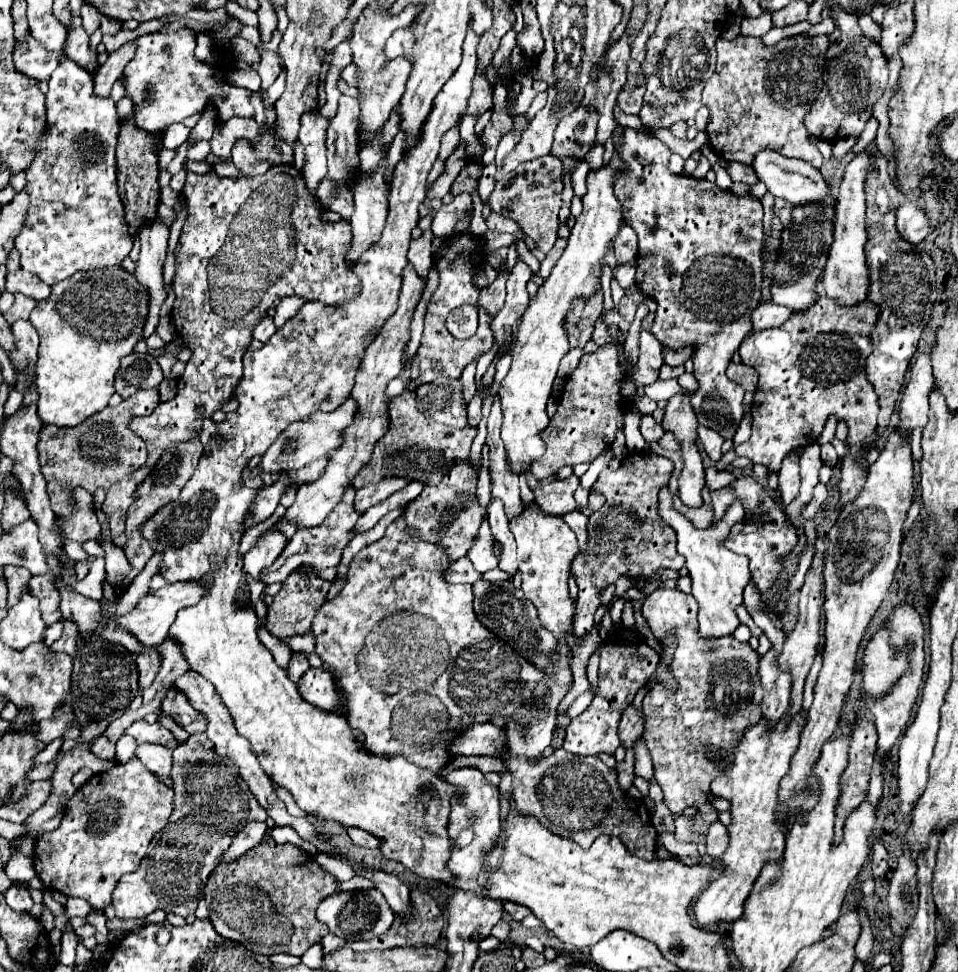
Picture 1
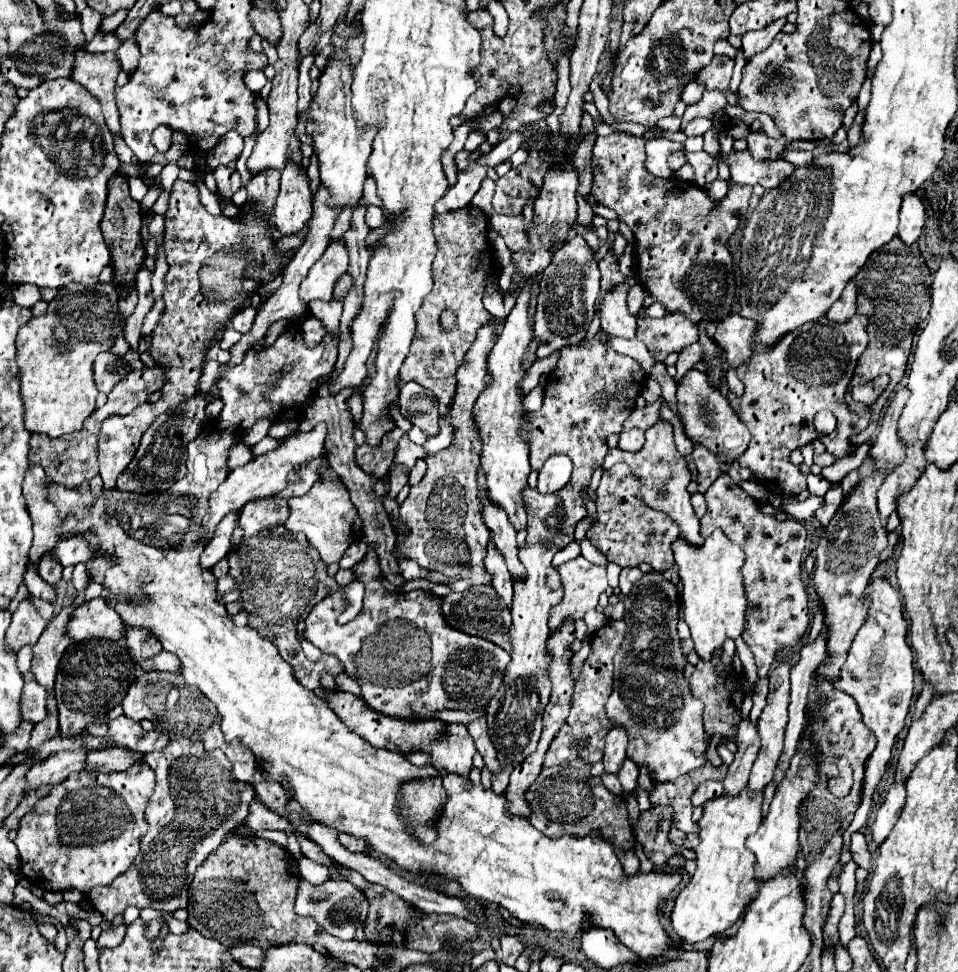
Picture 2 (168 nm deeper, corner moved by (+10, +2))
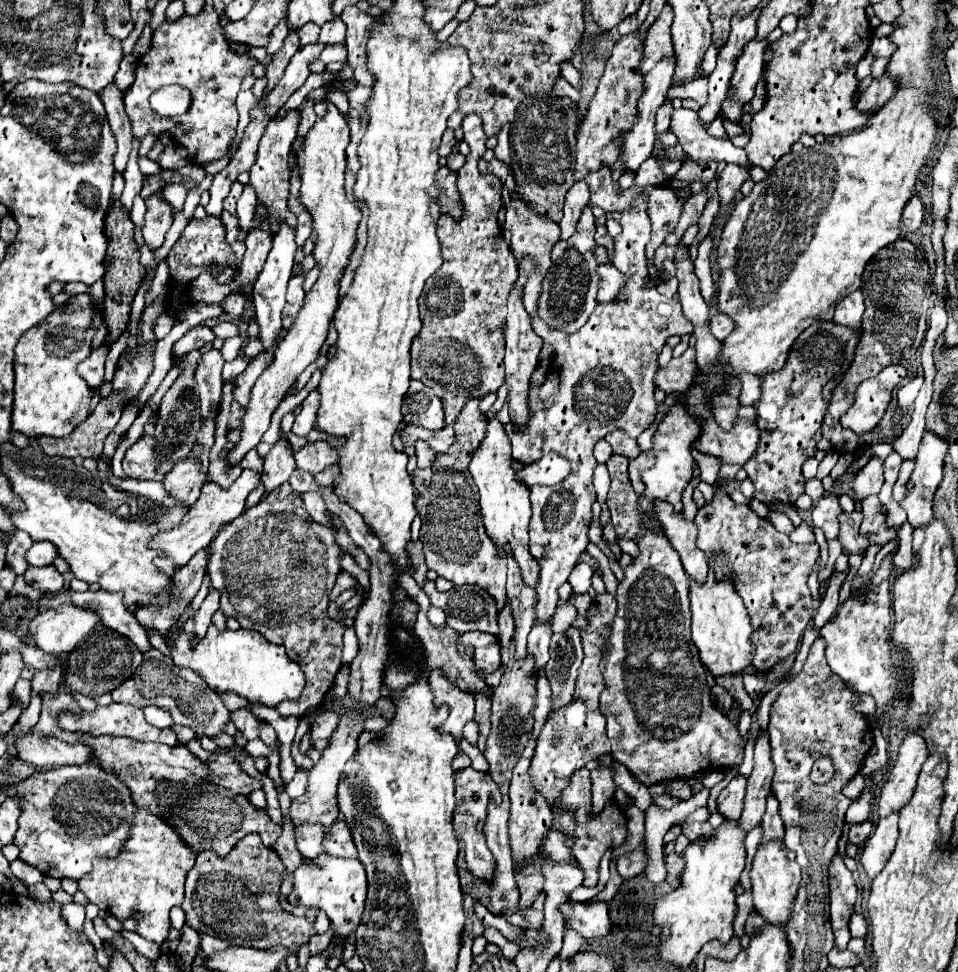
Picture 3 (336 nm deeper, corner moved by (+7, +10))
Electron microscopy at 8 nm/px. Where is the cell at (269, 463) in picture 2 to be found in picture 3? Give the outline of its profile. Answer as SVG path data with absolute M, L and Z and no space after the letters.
M243 470L243 474L235 480L235 484L231 484L229 490L221 490L215 482L205 482L203 488L201 488L201 496L197 500L197 504L191 506L191 510L183 516L183 520L173 526L173 530L165 530L165 532L159 532L151 542L149 542L149 548L157 548L161 552L163 558L157 558L155 564L157 568L165 574L165 576L173 576L173 572L177 572L179 568L183 568L189 558L193 558L199 550L207 548L209 542L213 540L213 536L217 534L217 530L235 520L241 512L243 512L243 506L245 506L245 498L249 496L249 492L259 484L259 474L251 472L251 470Z

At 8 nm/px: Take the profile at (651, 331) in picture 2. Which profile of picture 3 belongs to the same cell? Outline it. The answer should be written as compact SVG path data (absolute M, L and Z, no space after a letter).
M645 194L637 196L633 200L631 210L621 212L621 234L613 238L613 260L611 264L623 272L627 276L623 288L621 288L621 296L617 296L617 300L609 302L609 304L597 304L593 316L589 316L587 324L583 328L579 328L575 334L567 334L561 330L553 330L549 328L539 316L537 316L537 296L541 296L541 280L545 278L545 272L549 270L551 264L551 250L553 244L559 240L559 226L547 218L541 218L537 214L533 214L531 210L527 210L527 206L521 200L511 200L511 204L507 206L507 220L505 220L505 230L511 232L511 252L515 256L515 260L521 260L521 256L533 256L533 260L537 260L537 272L533 272L533 276L529 276L529 280L525 282L525 308L529 308L529 316L533 316L533 330L537 332L537 336L543 338L543 342L549 342L555 346L555 360L547 372L547 378L541 386L531 388L529 392L529 406L535 412L533 420L529 422L529 426L519 428L513 432L513 458L521 464L533 464L539 458L543 458L547 452L557 452L561 456L565 456L571 462L571 472L569 476L557 486L561 492L569 492L569 494L531 494L531 506L533 506L533 516L531 516L531 524L529 524L529 550L533 554L533 558L537 558L539 562L539 582L535 586L537 590L537 604L535 604L535 620L549 620L549 616L555 614L559 596L557 596L557 588L567 582L569 572L573 570L573 564L577 564L579 554L585 552L589 538L587 538L587 530L589 530L589 522L591 522L591 506L597 500L595 496L595 488L593 488L593 470L597 466L595 456L593 456L593 446L597 444L597 440L605 438L607 432L611 430L623 430L627 436L631 438L639 438L639 434L643 430L647 430L657 416L657 402L653 400L653 392L655 392L655 384L653 384L653 376L657 372L657 356L665 344L665 340L673 334L687 334L693 332L691 322L683 316L681 312L681 304L675 298L667 298L661 296L655 286L649 286L649 278L647 278L647 258L645 258L645 244L649 242L649 232L651 232L651 224L645 212Z

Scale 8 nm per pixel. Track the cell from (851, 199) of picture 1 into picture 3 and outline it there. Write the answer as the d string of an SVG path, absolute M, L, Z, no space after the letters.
M857 290L853 294L849 294L847 298L843 298L837 308L835 308L835 324L853 328L853 332L859 334L861 330L861 316L865 312L865 304L863 304L863 294Z

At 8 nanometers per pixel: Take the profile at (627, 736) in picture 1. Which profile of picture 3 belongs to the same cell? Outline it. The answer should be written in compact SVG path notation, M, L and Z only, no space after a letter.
M597 768L591 770L591 818L595 818L607 804L607 800L615 792L613 770L611 768Z

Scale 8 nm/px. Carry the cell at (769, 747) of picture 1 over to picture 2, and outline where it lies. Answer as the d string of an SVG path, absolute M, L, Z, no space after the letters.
M748 786L738 796L724 792L714 800L706 800L704 814L698 822L700 844L696 846L696 872L678 894L672 910L672 926L684 942L696 944L728 930L754 900L760 882L754 874L756 856L746 850L746 836L756 832L762 822L762 800L764 790L752 792Z

